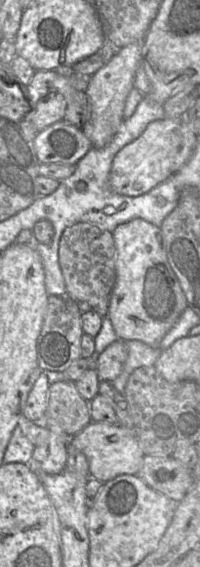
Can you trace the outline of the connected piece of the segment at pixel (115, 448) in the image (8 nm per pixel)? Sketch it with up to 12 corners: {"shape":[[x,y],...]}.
{"shape":[[90,422],[69,438],[106,483],[143,466],[133,431]]}

